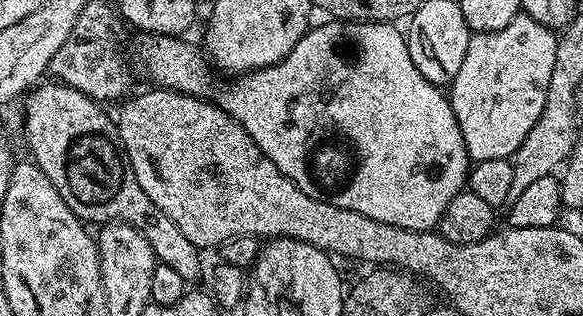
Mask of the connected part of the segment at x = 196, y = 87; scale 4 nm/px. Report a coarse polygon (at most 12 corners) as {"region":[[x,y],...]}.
{"region":[[385,21],[307,28],[214,85],[143,32],[151,86],[209,98],[296,187],[335,129],[336,207],[437,230],[472,164],[449,96]]}

